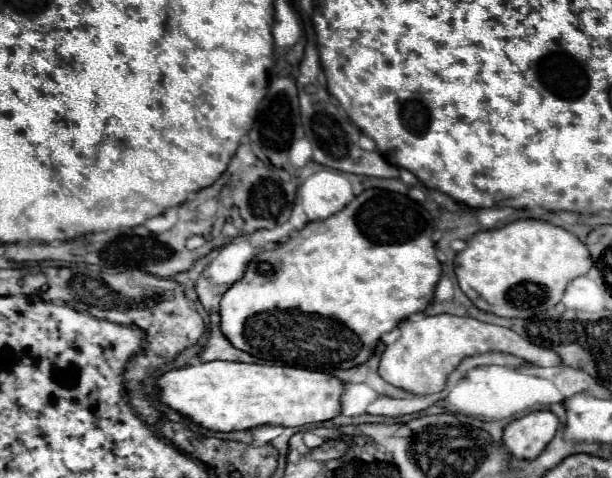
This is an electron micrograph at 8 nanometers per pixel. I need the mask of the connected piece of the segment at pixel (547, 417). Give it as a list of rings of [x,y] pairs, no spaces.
[[[535,410],[505,426],[503,442],[519,460],[537,458],[551,442],[559,428],[559,420],[551,410]]]

